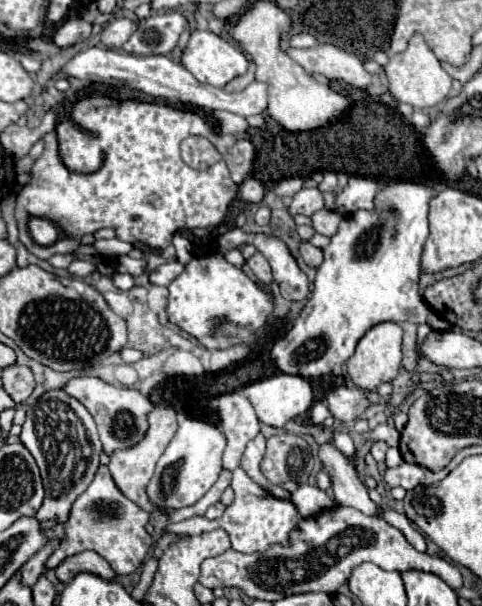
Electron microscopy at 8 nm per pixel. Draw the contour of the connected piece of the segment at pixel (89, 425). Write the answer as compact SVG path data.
M62 389L44 393L34 405L28 405L26 413L28 417L26 423L22 425L20 441L34 455L46 489L46 497L36 513L36 519L42 523L42 527L50 527L56 519L66 521L68 511L76 497L94 479L96 469L100 465L98 455L102 451L102 443L98 439L96 423L88 409L78 399L68 397Z

